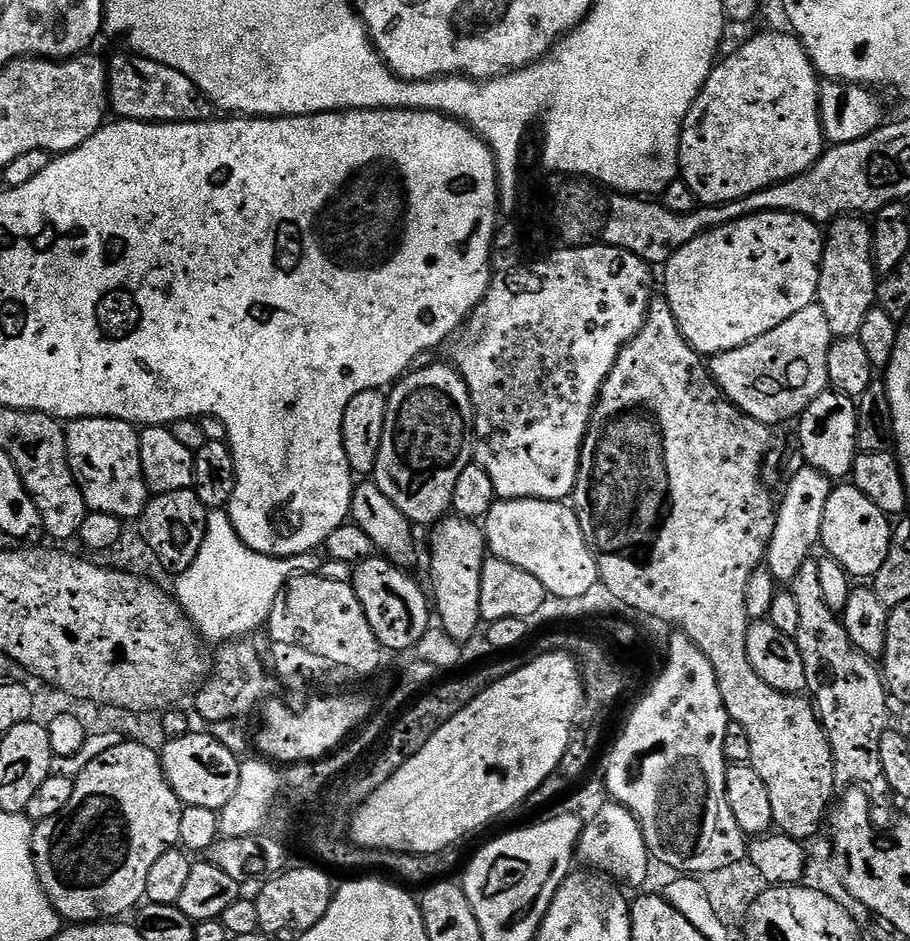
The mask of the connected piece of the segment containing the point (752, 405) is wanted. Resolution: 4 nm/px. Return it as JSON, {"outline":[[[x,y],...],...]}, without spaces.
{"outline":[[[819,303],[806,306],[806,310],[798,310],[794,318],[786,318],[782,326],[774,326],[766,334],[754,338],[748,344],[738,346],[729,352],[720,352],[711,357],[710,371],[720,391],[741,408],[750,418],[769,426],[777,426],[783,420],[795,421],[803,416],[808,403],[816,395],[829,387],[827,376],[827,352],[834,341],[830,322],[826,322],[826,314],[820,309]]]}

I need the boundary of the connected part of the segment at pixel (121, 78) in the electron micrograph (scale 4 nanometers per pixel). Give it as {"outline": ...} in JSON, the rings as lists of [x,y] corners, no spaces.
{"outline":[[[123,54],[107,61],[108,98],[117,117],[145,122],[175,122],[178,120],[211,120],[214,105],[203,90],[186,74],[165,64],[147,60],[145,56]]]}

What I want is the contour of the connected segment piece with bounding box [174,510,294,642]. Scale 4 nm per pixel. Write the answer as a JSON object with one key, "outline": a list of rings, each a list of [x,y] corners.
{"outline":[[[212,510],[208,513],[206,535],[198,550],[198,558],[194,558],[194,562],[186,571],[175,577],[177,580],[174,595],[180,607],[183,608],[184,615],[196,625],[196,631],[205,641],[239,641],[249,634],[261,631],[267,625],[268,615],[278,594],[294,575],[292,564],[291,559],[267,556],[250,550],[250,546],[246,546],[242,538],[238,538],[227,511]]]}

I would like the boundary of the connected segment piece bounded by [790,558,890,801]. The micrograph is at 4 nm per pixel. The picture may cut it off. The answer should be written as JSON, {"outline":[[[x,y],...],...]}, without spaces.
{"outline":[[[815,559],[802,563],[790,583],[790,593],[797,603],[798,630],[794,639],[806,670],[806,692],[828,736],[832,771],[841,785],[859,786],[873,801],[880,800],[889,791],[880,761],[880,739],[886,730],[884,715],[890,703],[881,669],[852,644],[841,617],[824,600]]]}

